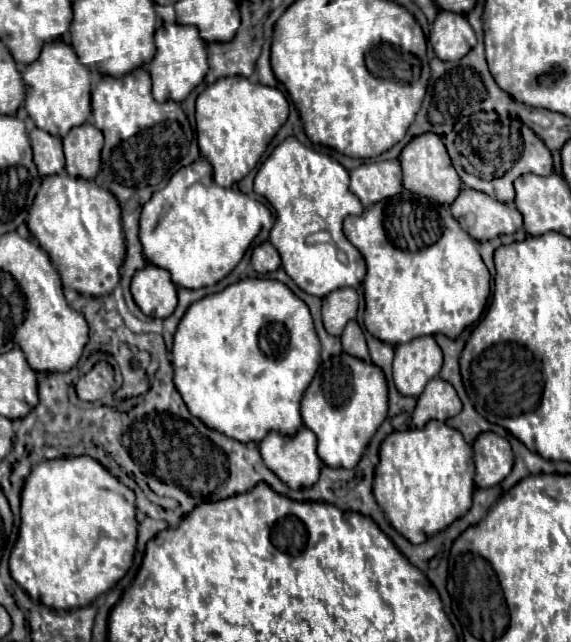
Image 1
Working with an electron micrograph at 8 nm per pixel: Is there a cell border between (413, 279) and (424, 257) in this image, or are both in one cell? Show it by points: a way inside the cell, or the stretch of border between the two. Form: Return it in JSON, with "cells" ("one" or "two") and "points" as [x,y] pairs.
{"cells":"one","points":[[409,279],[411,268]]}

